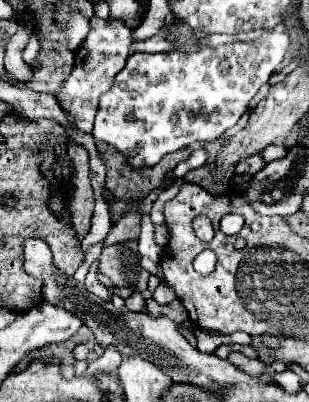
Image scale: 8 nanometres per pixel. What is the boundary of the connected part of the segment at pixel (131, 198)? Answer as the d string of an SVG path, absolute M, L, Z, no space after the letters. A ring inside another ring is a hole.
M99 149L99 157L101 161L105 163L107 167L107 181L105 181L105 189L111 191L113 195L113 201L109 201L109 213L111 213L111 223L117 223L127 211L131 211L137 203L141 203L155 187L159 187L163 181L165 181L165 173L169 173L179 161L185 161L189 157L189 149L181 149L179 153L171 153L167 157L161 159L161 163L157 163L155 167L147 167L147 169L141 169L141 171L135 171L127 165L125 157L121 153L117 153L115 149Z

